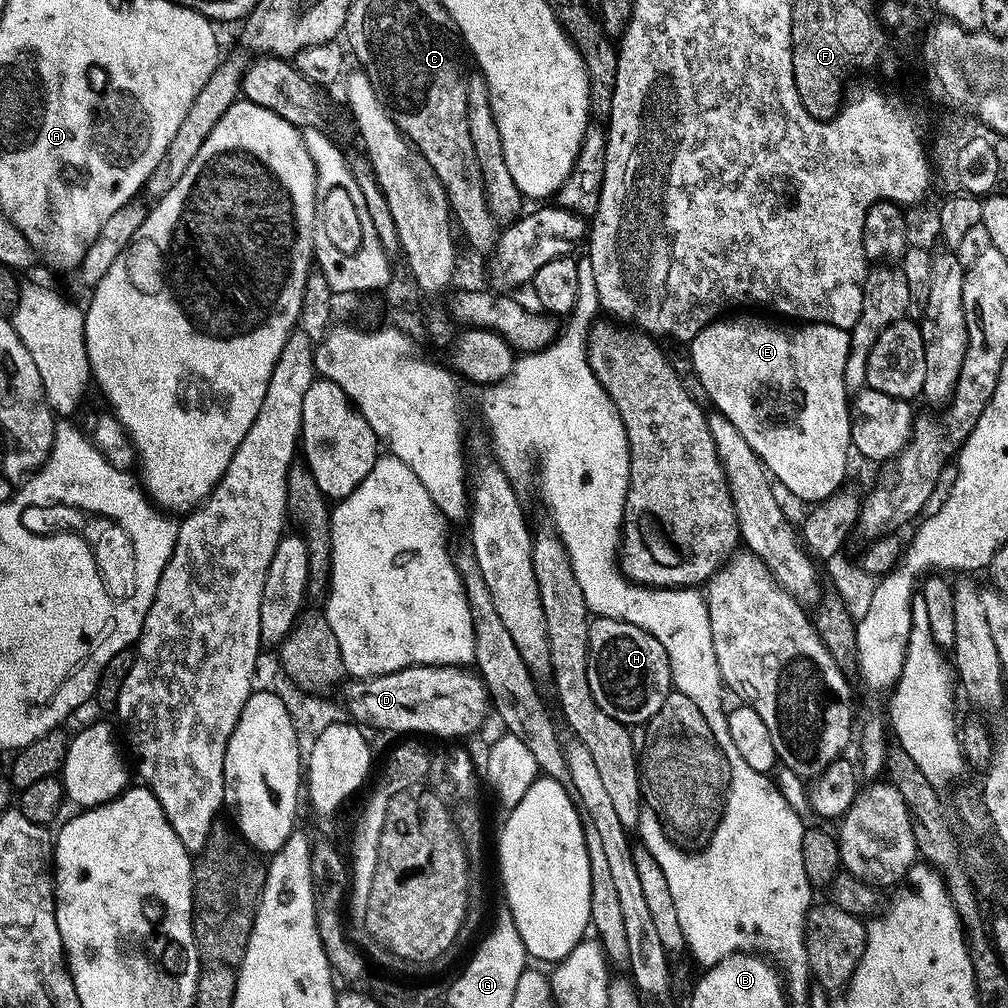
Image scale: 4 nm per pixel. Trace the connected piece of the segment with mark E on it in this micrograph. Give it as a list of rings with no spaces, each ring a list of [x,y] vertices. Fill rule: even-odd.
[[[736,316],[733,320],[724,320],[728,318],[720,318],[715,322],[708,324],[701,330],[701,332],[697,332],[695,338],[690,342],[690,357],[692,359],[693,368],[696,371],[696,377],[700,380],[700,387],[702,389],[703,394],[709,396],[712,399],[712,408],[715,411],[721,412],[726,418],[730,418],[730,422],[734,422],[734,426],[738,426],[738,430],[742,434],[742,438],[746,438],[746,442],[750,442],[750,446],[754,450],[754,454],[758,454],[758,458],[764,464],[764,467],[768,469],[769,473],[775,474],[774,480],[777,485],[781,489],[785,488],[788,492],[793,492],[794,495],[797,496],[800,500],[812,500],[811,502],[821,502],[827,499],[828,496],[834,495],[836,492],[841,491],[844,478],[846,479],[846,475],[848,474],[847,464],[846,464],[846,450],[847,447],[852,444],[852,418],[850,415],[850,389],[844,385],[844,367],[846,366],[846,362],[848,361],[848,350],[850,347],[850,336],[845,329],[835,328],[834,326],[830,326],[829,324],[810,324],[807,322],[801,323],[799,326],[788,326],[792,328],[779,328],[776,324],[767,324],[764,320],[755,320],[752,316]]]

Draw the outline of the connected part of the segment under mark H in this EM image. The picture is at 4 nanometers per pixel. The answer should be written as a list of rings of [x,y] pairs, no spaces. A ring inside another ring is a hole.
[[[605,616],[595,617],[588,626],[588,681],[592,687],[594,698],[610,718],[629,726],[647,725],[654,714],[658,714],[658,706],[673,691],[672,671],[666,650],[654,634],[642,630],[625,620],[615,620]]]

